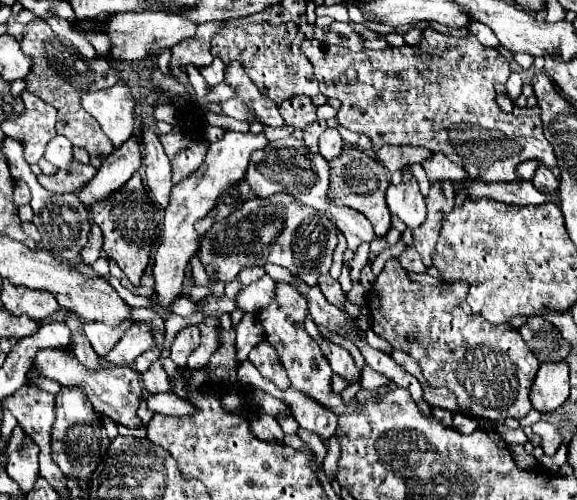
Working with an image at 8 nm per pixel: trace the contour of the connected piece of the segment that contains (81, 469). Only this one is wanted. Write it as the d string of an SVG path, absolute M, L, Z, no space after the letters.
M63 387L57 393L55 405L55 425L51 429L51 457L61 467L67 477L89 479L101 457L109 447L109 437L101 427L89 399L77 387Z

